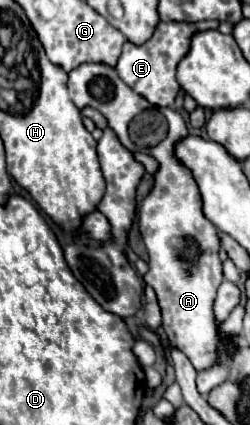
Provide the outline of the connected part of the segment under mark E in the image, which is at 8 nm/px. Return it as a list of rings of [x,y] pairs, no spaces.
[[[207,20],[207,22],[195,22],[195,24],[185,24],[185,22],[161,22],[155,30],[155,34],[151,36],[151,40],[147,40],[141,46],[135,46],[131,42],[125,42],[123,46],[123,54],[117,62],[117,72],[119,78],[139,96],[143,96],[149,104],[155,106],[169,106],[173,108],[173,100],[179,92],[179,84],[175,80],[175,68],[179,64],[179,60],[187,54],[189,50],[189,42],[191,36],[199,30],[209,30],[209,28],[219,28],[219,20]]]

